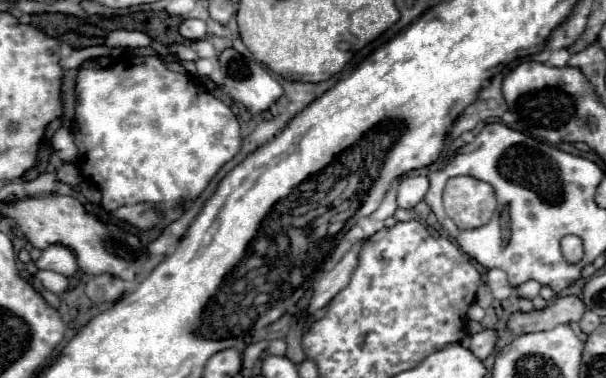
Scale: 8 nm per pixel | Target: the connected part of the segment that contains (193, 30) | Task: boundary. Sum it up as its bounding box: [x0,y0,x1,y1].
[179,19,207,41]

